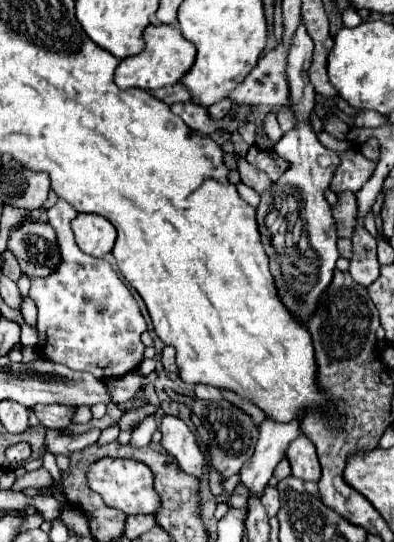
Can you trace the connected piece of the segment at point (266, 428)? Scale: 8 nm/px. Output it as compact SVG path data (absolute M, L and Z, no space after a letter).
M265 417L259 427L259 433L261 435L255 453L241 469L241 483L245 483L249 493L255 495L263 493L275 467L285 457L289 443L301 435L301 427L299 419L293 419L289 423L277 423Z

